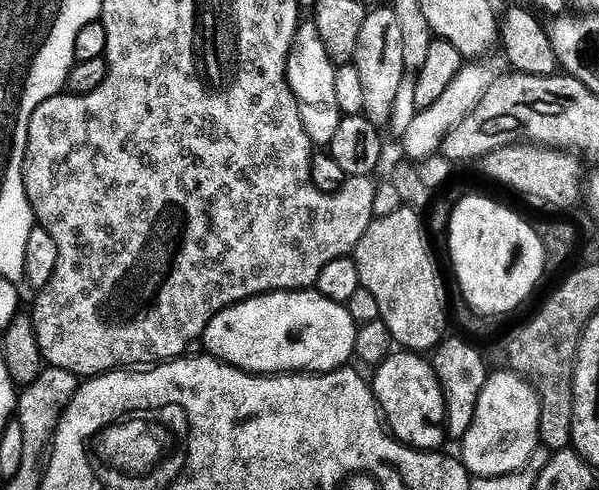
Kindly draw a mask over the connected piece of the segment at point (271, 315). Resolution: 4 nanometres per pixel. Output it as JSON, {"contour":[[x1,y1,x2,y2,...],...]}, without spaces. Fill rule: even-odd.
{"contour":[[286,291,284,293,262,293,259,297,250,297,247,301,241,301,237,305,232,305,229,309,224,309,222,313,215,315,215,319,211,319,211,323,205,328,203,346,205,345,204,352,208,356,216,357,224,361,225,364,233,366,234,369,241,369,250,375,293,375,298,371,305,375,320,375,332,373,348,366,354,360,353,344,356,338,357,326,354,325,346,306,335,303,316,291]]}

